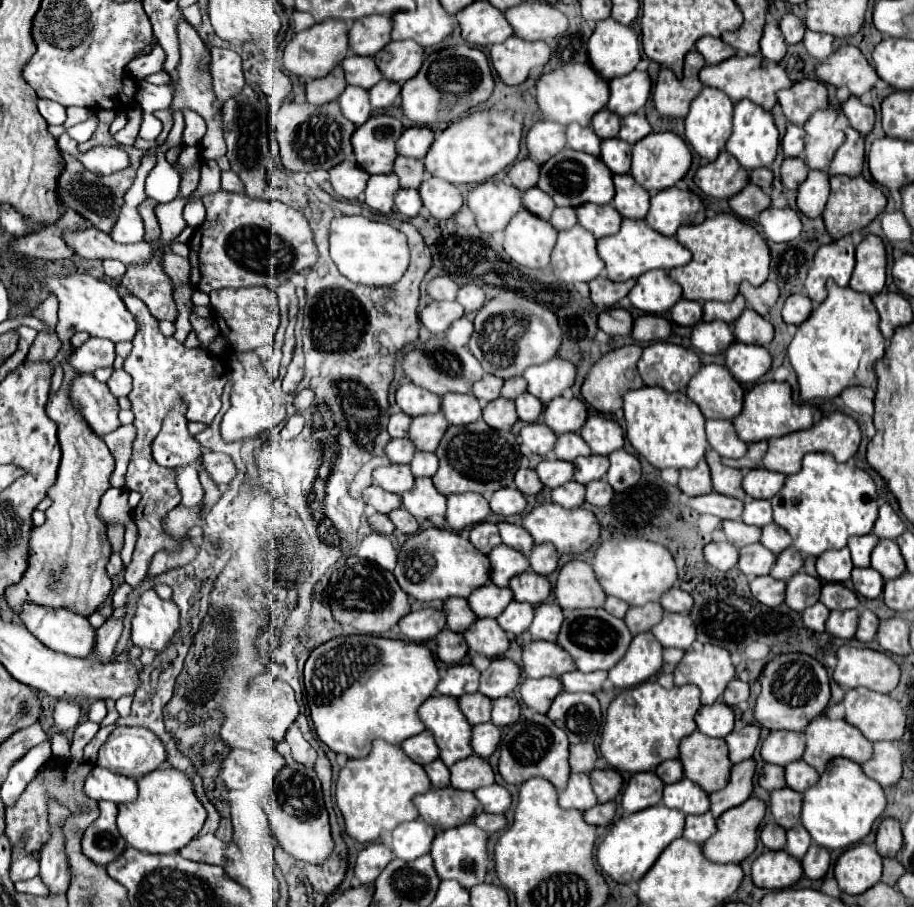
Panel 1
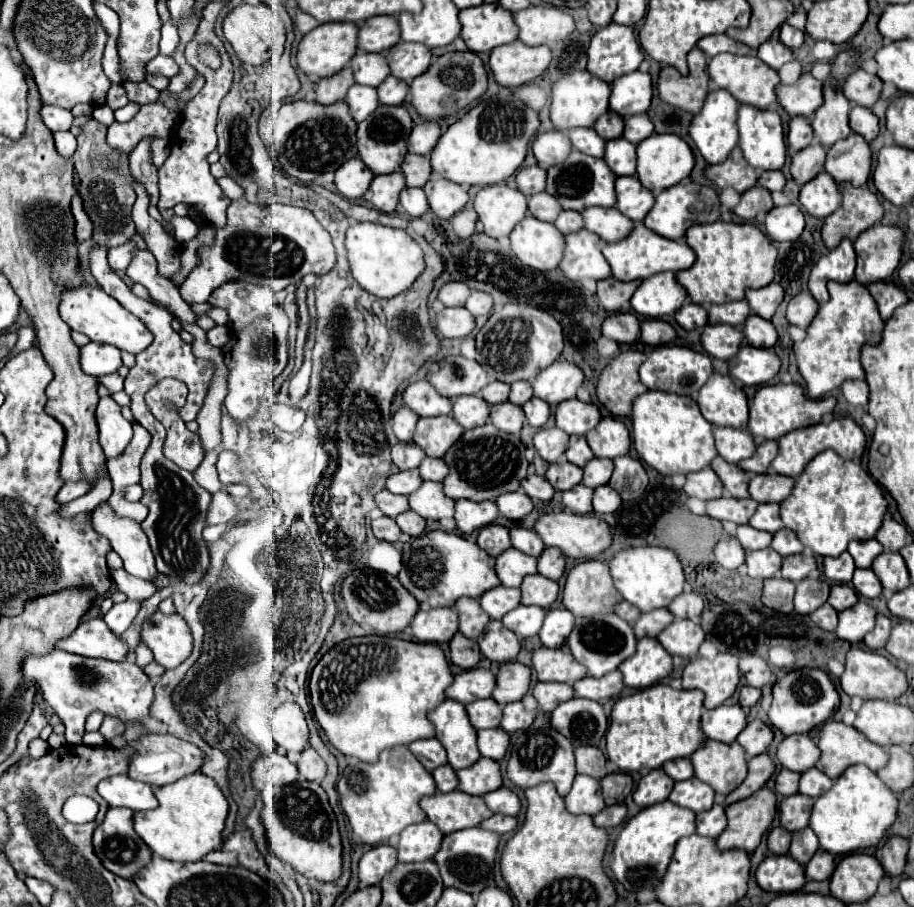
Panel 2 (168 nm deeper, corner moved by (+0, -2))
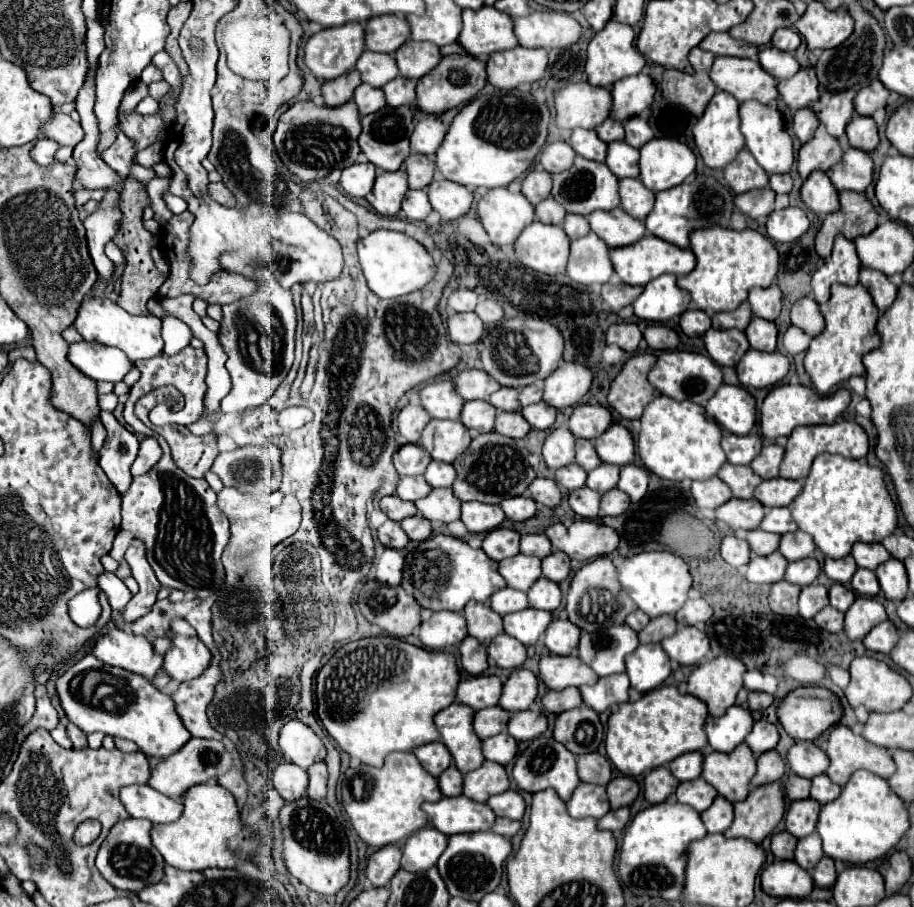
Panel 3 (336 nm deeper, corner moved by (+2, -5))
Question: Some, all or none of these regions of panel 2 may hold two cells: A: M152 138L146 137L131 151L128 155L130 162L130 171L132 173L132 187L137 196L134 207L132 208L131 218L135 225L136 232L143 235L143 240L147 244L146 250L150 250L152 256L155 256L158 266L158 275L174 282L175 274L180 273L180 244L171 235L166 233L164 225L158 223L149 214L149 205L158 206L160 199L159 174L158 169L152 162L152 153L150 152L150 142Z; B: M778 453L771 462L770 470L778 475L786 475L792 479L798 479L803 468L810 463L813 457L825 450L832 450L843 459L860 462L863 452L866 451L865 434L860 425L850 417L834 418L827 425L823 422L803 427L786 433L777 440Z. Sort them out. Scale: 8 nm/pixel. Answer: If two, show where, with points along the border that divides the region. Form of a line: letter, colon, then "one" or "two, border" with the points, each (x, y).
A: two, border (133, 181), (137, 181), (143, 186), (150, 203)
B: one

